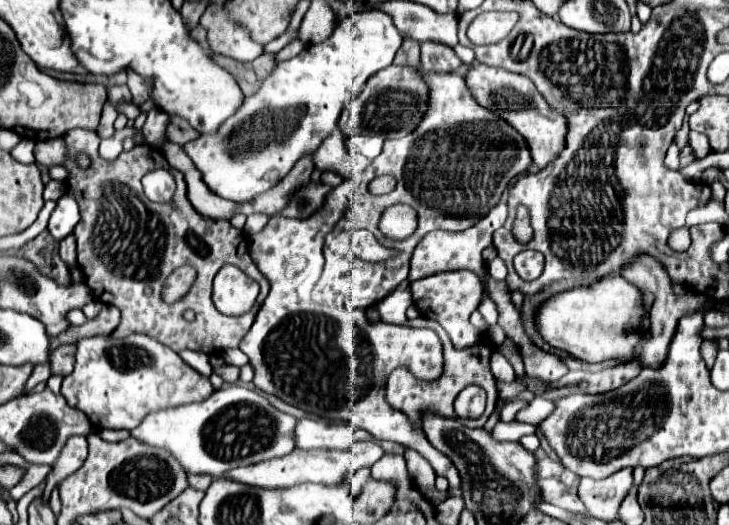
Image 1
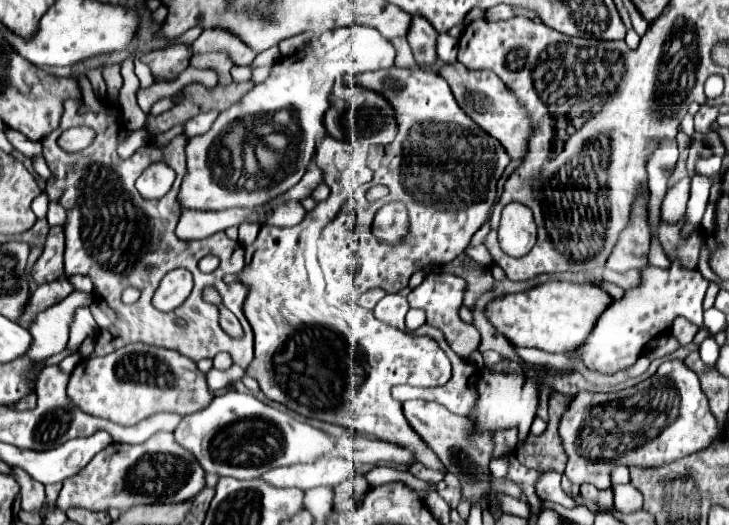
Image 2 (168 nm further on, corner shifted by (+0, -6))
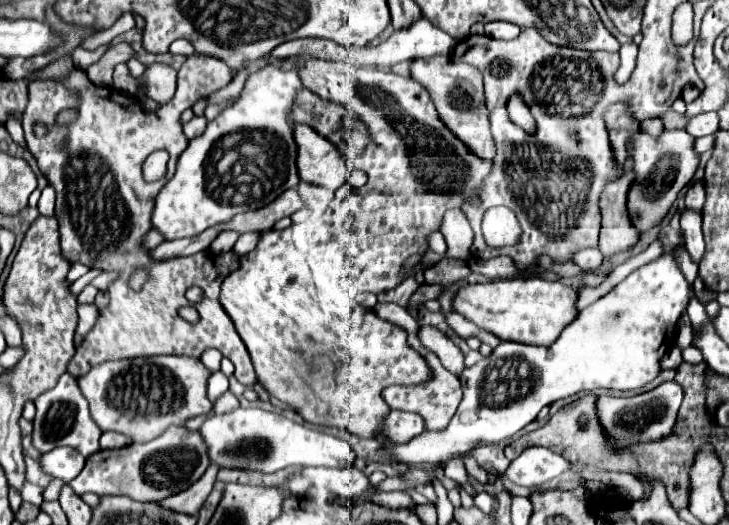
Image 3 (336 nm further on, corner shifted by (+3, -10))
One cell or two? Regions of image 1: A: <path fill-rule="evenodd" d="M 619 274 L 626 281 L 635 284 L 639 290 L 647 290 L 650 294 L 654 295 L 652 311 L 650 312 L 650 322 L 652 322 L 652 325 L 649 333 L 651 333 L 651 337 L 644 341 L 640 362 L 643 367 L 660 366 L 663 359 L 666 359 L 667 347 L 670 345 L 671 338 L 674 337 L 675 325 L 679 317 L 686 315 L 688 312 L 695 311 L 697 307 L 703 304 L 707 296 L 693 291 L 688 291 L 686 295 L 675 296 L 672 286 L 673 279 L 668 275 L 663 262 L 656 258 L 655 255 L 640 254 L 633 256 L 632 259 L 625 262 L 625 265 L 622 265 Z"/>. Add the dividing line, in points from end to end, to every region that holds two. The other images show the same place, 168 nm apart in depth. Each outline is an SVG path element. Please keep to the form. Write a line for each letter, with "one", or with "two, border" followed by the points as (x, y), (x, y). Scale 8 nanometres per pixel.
A: one

